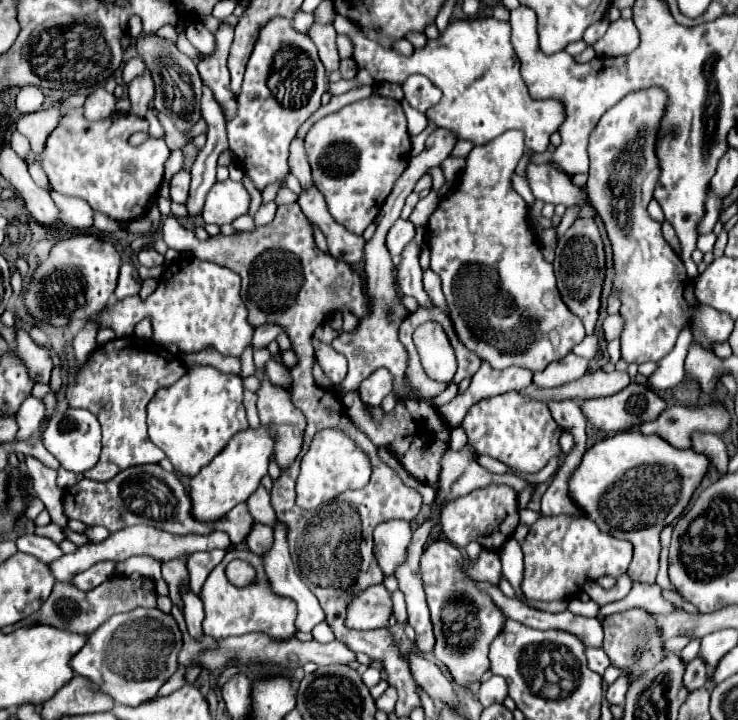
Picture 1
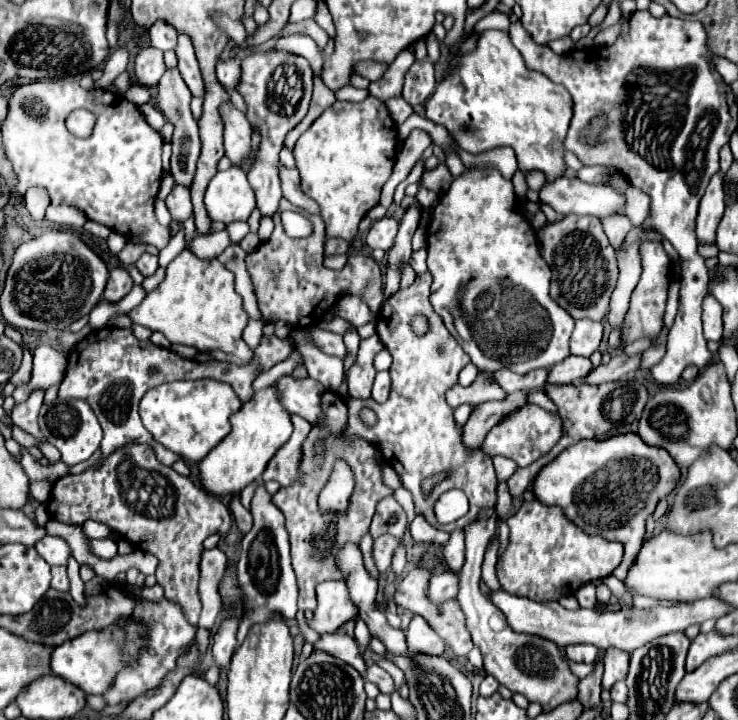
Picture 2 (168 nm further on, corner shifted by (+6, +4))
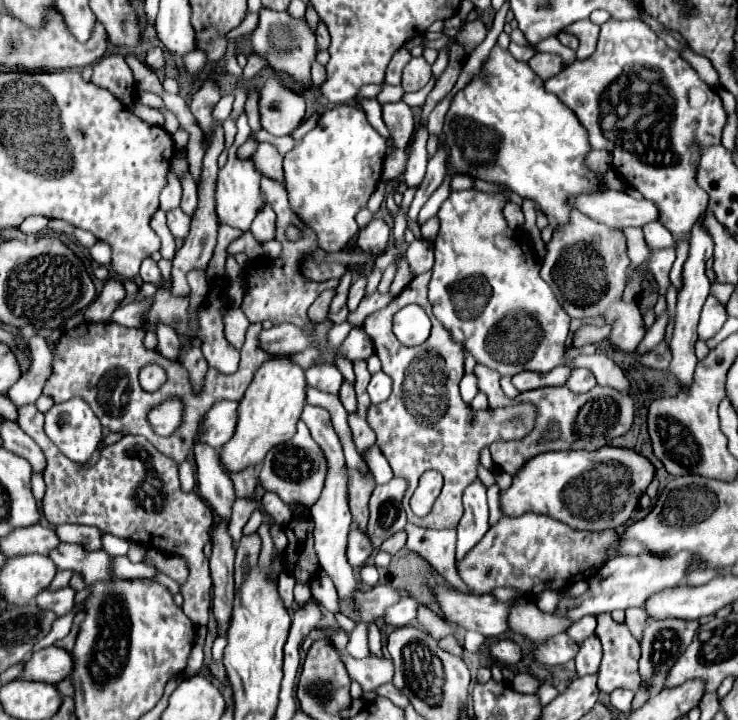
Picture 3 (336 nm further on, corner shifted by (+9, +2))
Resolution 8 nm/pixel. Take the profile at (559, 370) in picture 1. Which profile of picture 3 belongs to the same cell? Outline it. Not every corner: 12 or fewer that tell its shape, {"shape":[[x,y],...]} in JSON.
{"shape":[[574,368],[566,380],[572,392],[588,392],[596,386],[588,368]]}

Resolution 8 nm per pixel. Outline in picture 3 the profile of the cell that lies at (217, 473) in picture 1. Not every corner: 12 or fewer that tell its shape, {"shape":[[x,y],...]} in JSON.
{"shape":[[264,362],[220,448],[228,474],[294,436],[304,370]]}

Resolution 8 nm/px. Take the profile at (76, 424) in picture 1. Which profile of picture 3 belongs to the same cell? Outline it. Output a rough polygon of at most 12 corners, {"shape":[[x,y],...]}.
{"shape":[[82,398],[54,404],[44,432],[72,462],[84,464],[102,424]]}

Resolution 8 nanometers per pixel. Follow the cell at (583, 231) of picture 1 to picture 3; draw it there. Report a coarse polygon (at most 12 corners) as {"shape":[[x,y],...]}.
{"shape":[[578,210],[546,244],[542,278],[570,318],[604,318],[610,344],[646,334],[622,300],[622,232]]}

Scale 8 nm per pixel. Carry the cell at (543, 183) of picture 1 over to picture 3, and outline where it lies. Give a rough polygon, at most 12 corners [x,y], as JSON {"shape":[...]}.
{"shape":[[626,192],[578,194],[570,206],[610,228],[658,220],[648,200]]}

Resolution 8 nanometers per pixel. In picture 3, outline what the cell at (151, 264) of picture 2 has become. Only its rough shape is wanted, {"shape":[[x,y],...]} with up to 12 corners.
{"shape":[[146,258],[140,266],[140,278],[156,284],[160,270],[152,258]]}

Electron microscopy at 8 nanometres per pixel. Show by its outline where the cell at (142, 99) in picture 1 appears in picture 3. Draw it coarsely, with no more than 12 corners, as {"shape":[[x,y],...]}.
{"shape":[[160,48],[146,52],[144,64],[152,70],[164,66],[164,52]]}

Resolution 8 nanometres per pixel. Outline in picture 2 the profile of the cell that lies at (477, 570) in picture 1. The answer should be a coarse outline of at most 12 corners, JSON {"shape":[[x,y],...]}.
{"shape":[[455,528],[443,546],[443,558],[451,572],[465,562],[463,530]]}

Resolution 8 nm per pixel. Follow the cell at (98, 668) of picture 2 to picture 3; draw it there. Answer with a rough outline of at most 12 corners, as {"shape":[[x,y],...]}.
{"shape":[[50,646],[36,652],[26,680],[58,684],[74,672],[72,652]]}

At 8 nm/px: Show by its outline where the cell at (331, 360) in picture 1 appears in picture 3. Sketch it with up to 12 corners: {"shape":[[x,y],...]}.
{"shape":[[334,364],[308,368],[312,388],[338,394],[342,374]]}

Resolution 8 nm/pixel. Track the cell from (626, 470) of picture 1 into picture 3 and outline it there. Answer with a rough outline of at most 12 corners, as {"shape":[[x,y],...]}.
{"shape":[[630,448],[546,452],[500,492],[506,516],[618,530],[654,464]]}

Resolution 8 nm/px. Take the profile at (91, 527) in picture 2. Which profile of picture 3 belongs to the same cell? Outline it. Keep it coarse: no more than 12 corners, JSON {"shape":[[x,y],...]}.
{"shape":[[112,534],[102,536],[102,548],[108,554],[126,554],[130,542]]}

